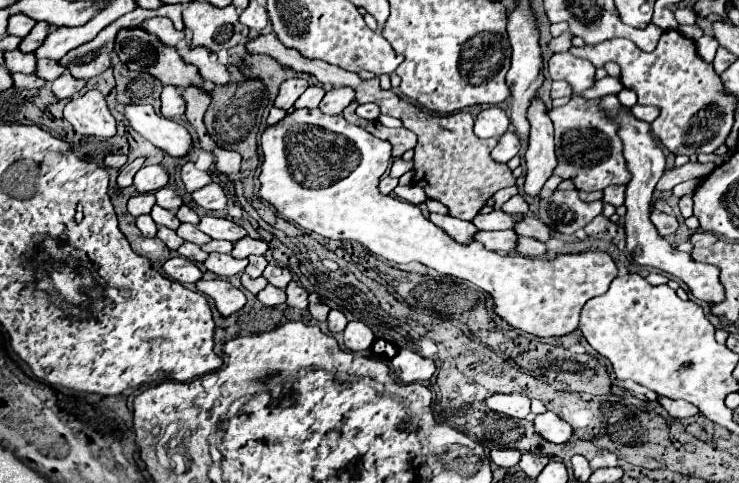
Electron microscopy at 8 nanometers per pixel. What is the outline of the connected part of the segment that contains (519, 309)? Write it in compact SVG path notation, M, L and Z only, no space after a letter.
M306 108L306 110L294 110L292 114L286 114L278 124L268 126L268 128L262 132L262 172L260 172L260 184L262 184L262 186L260 186L260 198L262 198L264 202L268 202L284 220L288 220L290 224L294 224L294 226L298 226L298 228L302 228L302 230L306 230L306 232L314 232L314 234L324 236L324 238L328 238L328 240L354 240L354 242L360 242L366 250L370 250L370 254L382 256L384 260L390 260L390 262L394 262L394 264L420 262L420 264L424 264L424 266L428 266L428 268L434 268L434 270L440 272L440 274L450 274L450 276L454 276L454 278L468 280L468 282L476 284L478 288L482 288L484 292L488 292L488 294L494 298L494 312L496 312L498 316L502 316L508 324L512 324L512 326L518 328L518 330L524 330L524 332L530 332L530 334L538 334L538 336L562 336L562 334L568 334L568 332L576 330L576 328L578 328L578 316L580 316L582 306L584 306L590 298L604 294L604 292L608 290L610 282L618 276L618 268L616 268L612 256L606 254L606 252L598 252L598 250L590 250L590 252L582 252L582 254L570 254L570 256L564 256L564 254L562 254L562 256L556 256L556 258L552 258L552 260L546 260L546 258L528 258L528 256L520 256L520 254L508 256L508 254L490 252L490 250L486 250L486 248L484 248L480 242L476 242L476 240L474 240L470 246L458 244L458 242L456 242L454 238L450 238L442 228L434 226L428 218L424 218L418 206L408 204L408 202L402 202L402 200L394 200L392 196L384 196L384 194L378 192L378 182L380 182L382 174L386 172L386 168L388 168L388 164L390 164L390 152L392 152L392 146L390 146L388 142L384 142L384 140L380 140L380 138L368 134L368 132L366 132L364 128L360 128L360 126L354 126L354 124L346 122L346 120L342 118L342 114L338 114L338 116L326 116L326 114L322 114L318 108L316 108L316 110L308 110L308 108Z

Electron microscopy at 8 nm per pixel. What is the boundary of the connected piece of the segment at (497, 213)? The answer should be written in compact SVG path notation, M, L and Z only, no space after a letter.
M494 210L490 214L478 214L474 216L474 226L478 230L514 230L516 228L516 220L520 216L512 216L512 214L506 214L502 210Z

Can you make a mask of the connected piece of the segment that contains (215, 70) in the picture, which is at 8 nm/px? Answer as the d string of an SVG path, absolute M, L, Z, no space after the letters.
M184 46L184 48L178 48L182 60L186 64L192 64L198 68L200 76L204 82L208 84L226 84L228 82L228 70L226 66L222 66L216 58L216 54L204 46Z

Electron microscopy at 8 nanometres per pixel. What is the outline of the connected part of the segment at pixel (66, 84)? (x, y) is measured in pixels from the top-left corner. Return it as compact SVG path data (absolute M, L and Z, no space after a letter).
M68 72L66 74L62 74L60 78L56 78L54 82L52 82L52 92L60 98L60 100L68 100L68 98L72 98L74 94L78 94L82 88L84 88L84 80L76 80L76 78L72 78Z

